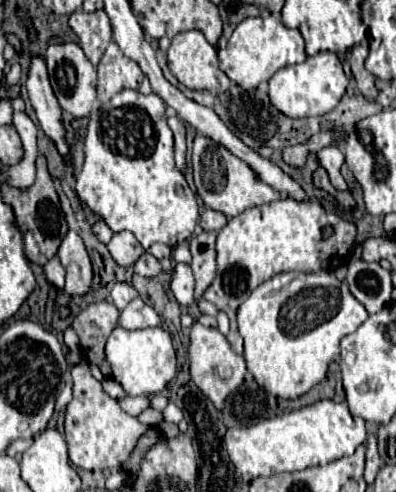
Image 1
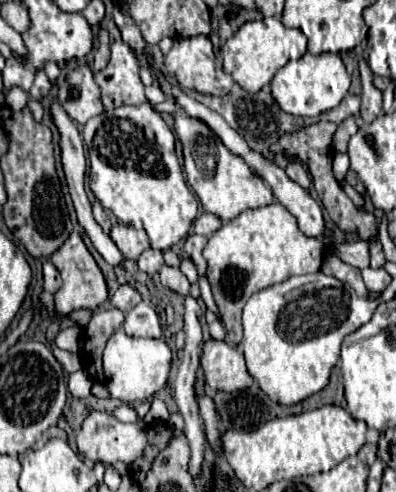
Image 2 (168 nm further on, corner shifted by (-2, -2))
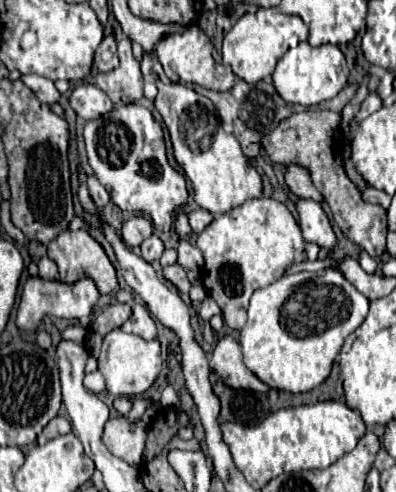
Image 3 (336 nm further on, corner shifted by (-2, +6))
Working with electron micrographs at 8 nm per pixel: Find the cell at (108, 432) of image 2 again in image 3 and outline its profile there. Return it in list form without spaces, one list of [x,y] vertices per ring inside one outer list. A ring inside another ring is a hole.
[[[117,416],[105,424],[103,442],[107,444],[109,452],[131,466],[139,466],[145,448],[145,438],[147,424],[143,420],[131,424],[125,416]]]

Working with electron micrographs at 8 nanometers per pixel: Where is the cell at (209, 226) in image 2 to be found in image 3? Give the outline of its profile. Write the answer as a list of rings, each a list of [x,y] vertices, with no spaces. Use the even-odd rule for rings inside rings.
[[[193,210],[193,212],[189,212],[189,224],[191,224],[191,228],[193,228],[193,232],[195,234],[199,234],[199,232],[203,232],[209,224],[211,224],[211,220],[213,220],[213,216],[207,212],[207,210]]]

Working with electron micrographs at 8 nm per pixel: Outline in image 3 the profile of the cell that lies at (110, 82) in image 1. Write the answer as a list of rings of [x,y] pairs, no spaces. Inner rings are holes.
[[[123,36],[119,40],[119,68],[107,74],[97,74],[95,84],[111,98],[115,106],[131,104],[143,98],[143,76],[139,62],[133,58],[131,40]]]

